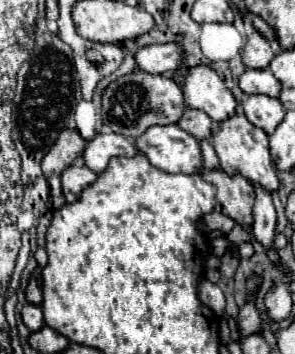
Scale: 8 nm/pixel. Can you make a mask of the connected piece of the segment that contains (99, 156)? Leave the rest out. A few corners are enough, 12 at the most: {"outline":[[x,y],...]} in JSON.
{"outline":[[115,132],[87,140],[81,158],[101,174],[113,156],[135,156],[133,140]]}

